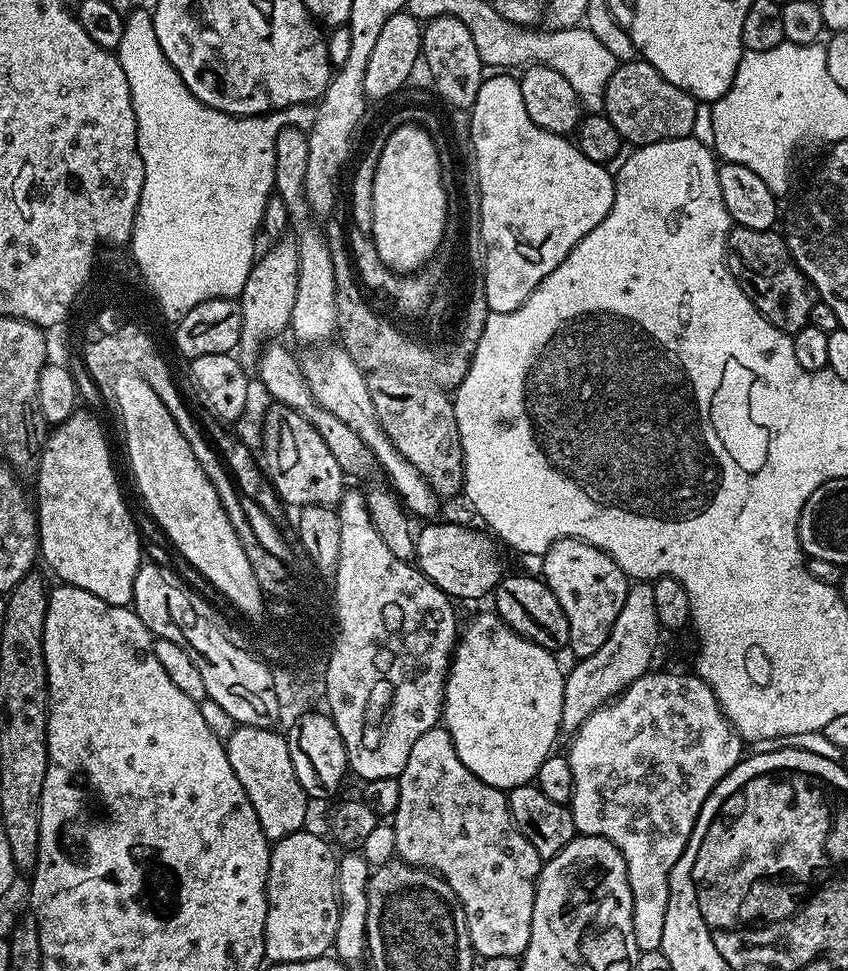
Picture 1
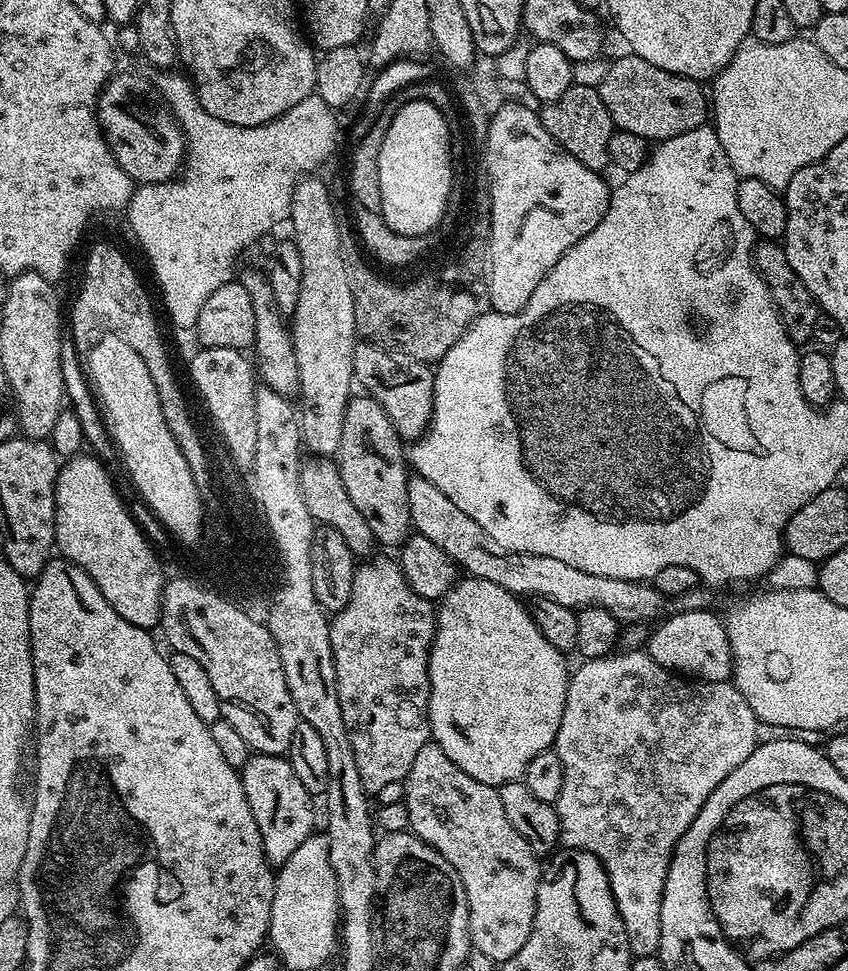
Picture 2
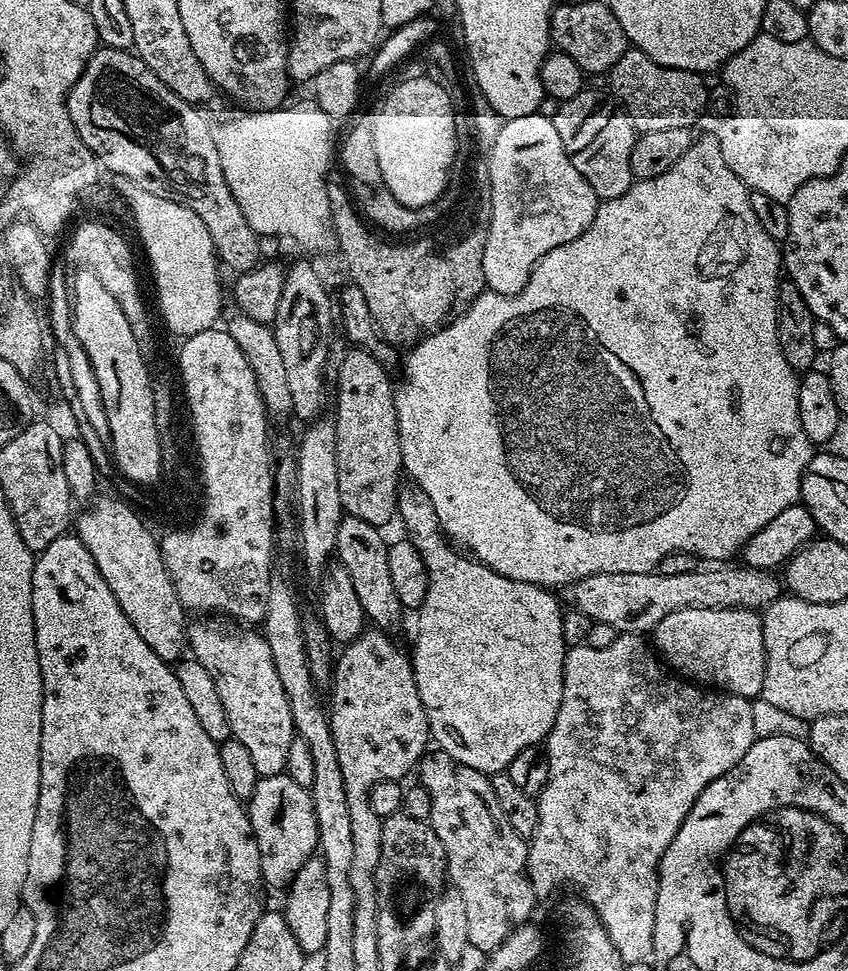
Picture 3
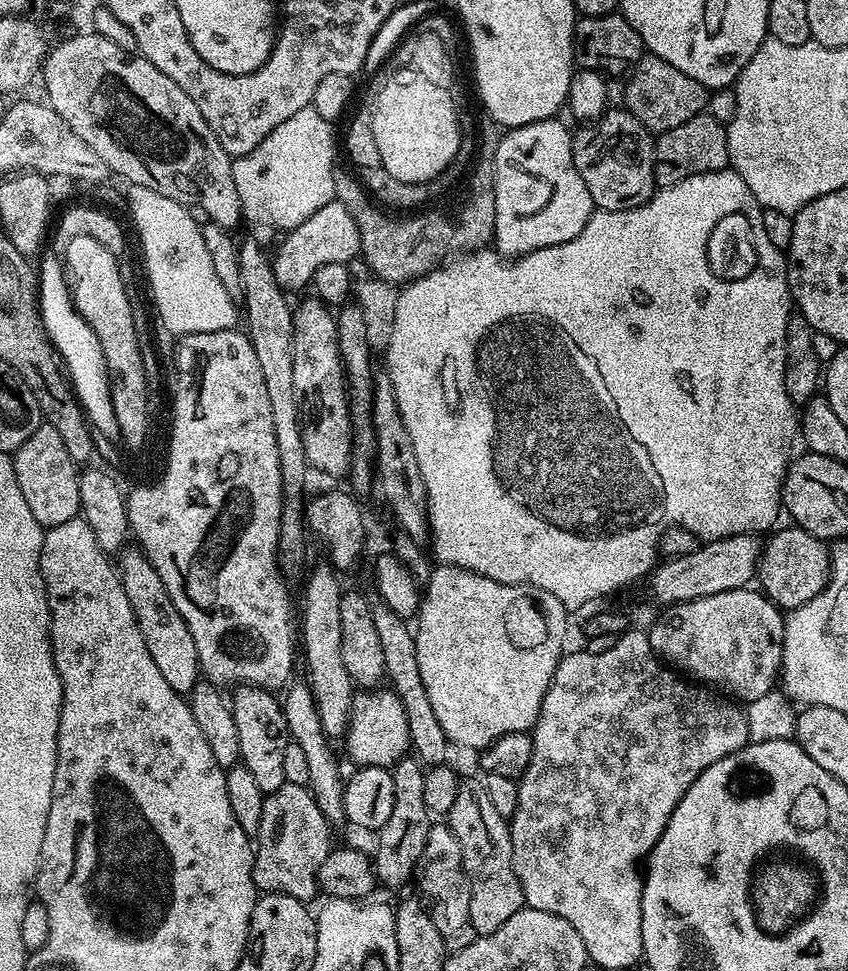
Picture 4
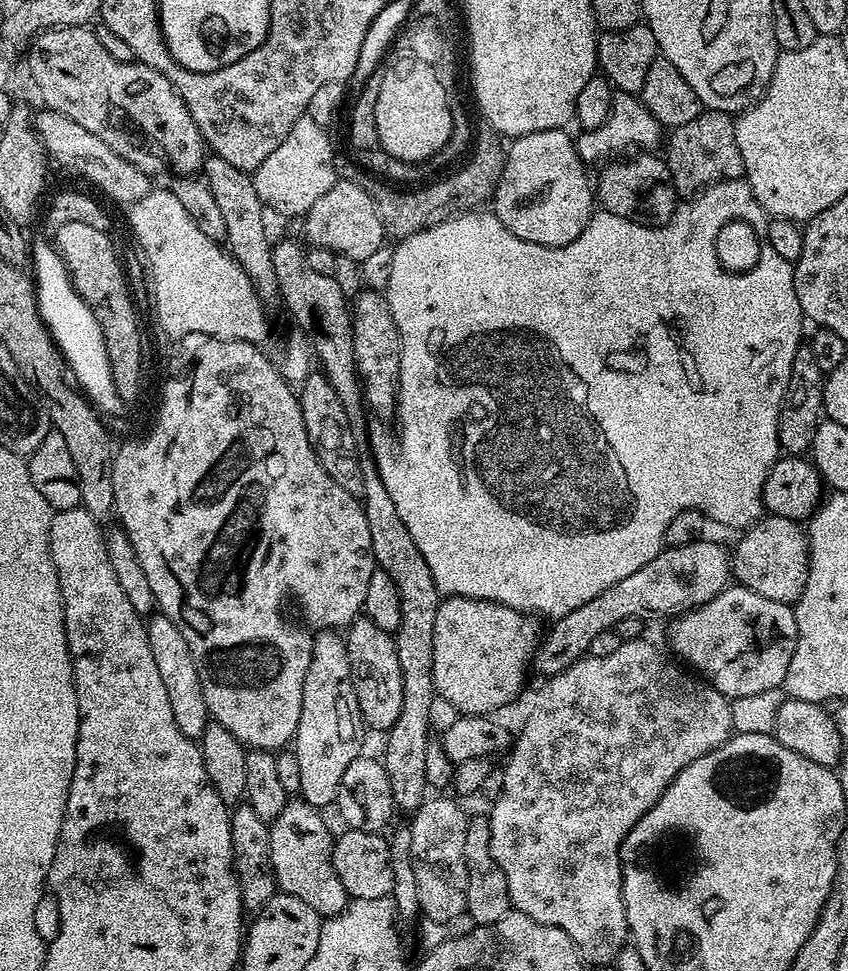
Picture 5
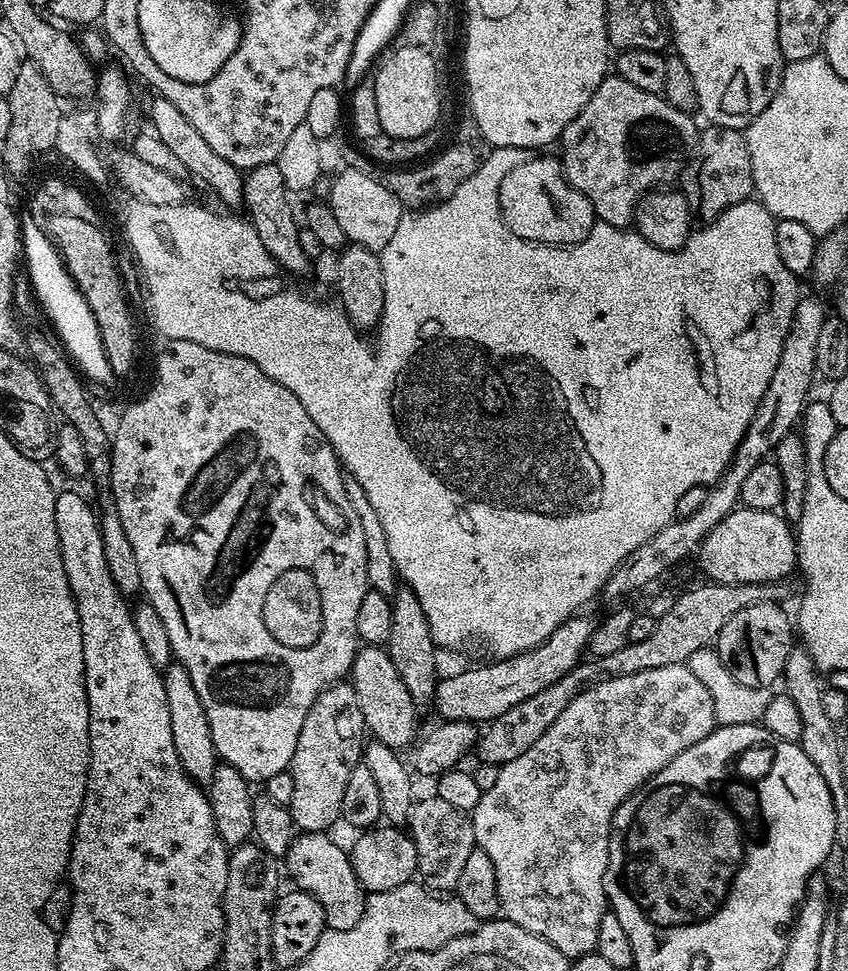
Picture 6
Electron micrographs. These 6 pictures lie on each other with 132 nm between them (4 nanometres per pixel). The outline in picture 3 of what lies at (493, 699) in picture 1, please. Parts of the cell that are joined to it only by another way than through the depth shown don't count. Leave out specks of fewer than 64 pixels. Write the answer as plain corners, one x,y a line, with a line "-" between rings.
415,482
401,483
398,506
402,522
406,522
407,539
411,540
413,546
424,555
424,565
428,568
426,598
418,609
420,621
416,624
416,649
411,649
410,655
412,669
418,682
418,694
422,698
422,706
426,710
431,739
439,751
450,754
450,758
462,762
462,766
470,766
485,774
507,773
514,758
518,758
518,754
522,754
522,750
535,744
543,745
547,741
550,730
554,726
554,718
558,718
558,706
562,702
562,690
564,689
564,654
566,651
566,645
562,638
562,607
560,608
559,602
550,593
532,584
534,582
513,578
474,558
467,560
466,557
459,556
444,541
445,533
442,531
440,515
434,510
434,502
430,502
430,498
420,489
419,484

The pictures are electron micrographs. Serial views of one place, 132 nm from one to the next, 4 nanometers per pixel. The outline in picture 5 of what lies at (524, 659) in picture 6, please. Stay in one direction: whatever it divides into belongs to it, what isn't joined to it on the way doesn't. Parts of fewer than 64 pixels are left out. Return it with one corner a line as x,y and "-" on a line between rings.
711,538
690,542
686,546
665,547
653,560
646,562
642,570
634,570
630,578
614,582
614,586
610,586
610,590
602,590
598,598
590,598
590,602
578,606
578,610
570,610
570,614
560,620
552,620
552,629
543,633
536,653
535,671
540,671
544,678
557,676
587,653
590,642
594,642
598,634
613,631
622,618
675,618
698,604
710,602
710,598
729,587
731,576
732,557
729,549
715,544

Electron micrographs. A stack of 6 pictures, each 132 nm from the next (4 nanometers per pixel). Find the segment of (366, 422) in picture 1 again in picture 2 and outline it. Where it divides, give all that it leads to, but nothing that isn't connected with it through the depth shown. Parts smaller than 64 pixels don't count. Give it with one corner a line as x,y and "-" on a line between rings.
413,475
409,479
408,493
410,494
410,518
413,529
419,535
430,538
430,542
434,542
434,546
441,548
452,559
453,564
459,566
463,571
465,568
465,573
468,576
486,578
486,582
498,582
498,586
510,590
515,596
521,598
539,598
558,602
558,606
566,606
573,610
601,608
625,625
644,624
649,622
648,620
656,622
665,615
666,598
651,583
602,578
598,574
586,574
574,566
566,566
566,562
558,562
558,558
535,556
529,552
507,552
505,548
498,546
498,542
494,542
490,538
490,534
486,534
486,530
482,530
482,526
478,526
478,522
474,522
474,518
470,518
470,514
462,514
462,510
458,510
458,506
454,506
454,502
450,502
450,498
446,498
446,494
442,494
442,490
438,490
438,486
434,486
432,482
426,482
426,478
422,478
420,475

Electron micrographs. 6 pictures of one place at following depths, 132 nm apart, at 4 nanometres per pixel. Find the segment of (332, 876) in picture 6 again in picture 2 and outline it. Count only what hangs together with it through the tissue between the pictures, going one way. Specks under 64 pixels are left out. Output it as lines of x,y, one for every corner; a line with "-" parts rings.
252,754
244,763
243,768
239,769
240,781
246,794
246,802
250,802
250,810
254,814
254,822
258,822
258,834
262,834
262,846
268,859
268,863
279,866
306,842
306,838
313,835
316,824
316,816
312,813
313,793
302,786
302,781
298,774
294,774
294,766
284,756
271,756
270,754

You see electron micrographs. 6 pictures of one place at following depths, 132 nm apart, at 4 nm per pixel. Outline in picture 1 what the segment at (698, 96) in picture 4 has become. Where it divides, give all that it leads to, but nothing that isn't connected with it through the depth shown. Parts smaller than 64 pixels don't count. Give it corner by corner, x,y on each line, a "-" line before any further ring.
635,58
617,63
606,83
602,112
614,130
618,130
621,141
639,146
693,135
696,108
698,101
691,94
674,86
674,82
666,82
666,78
662,78
662,74
644,59

